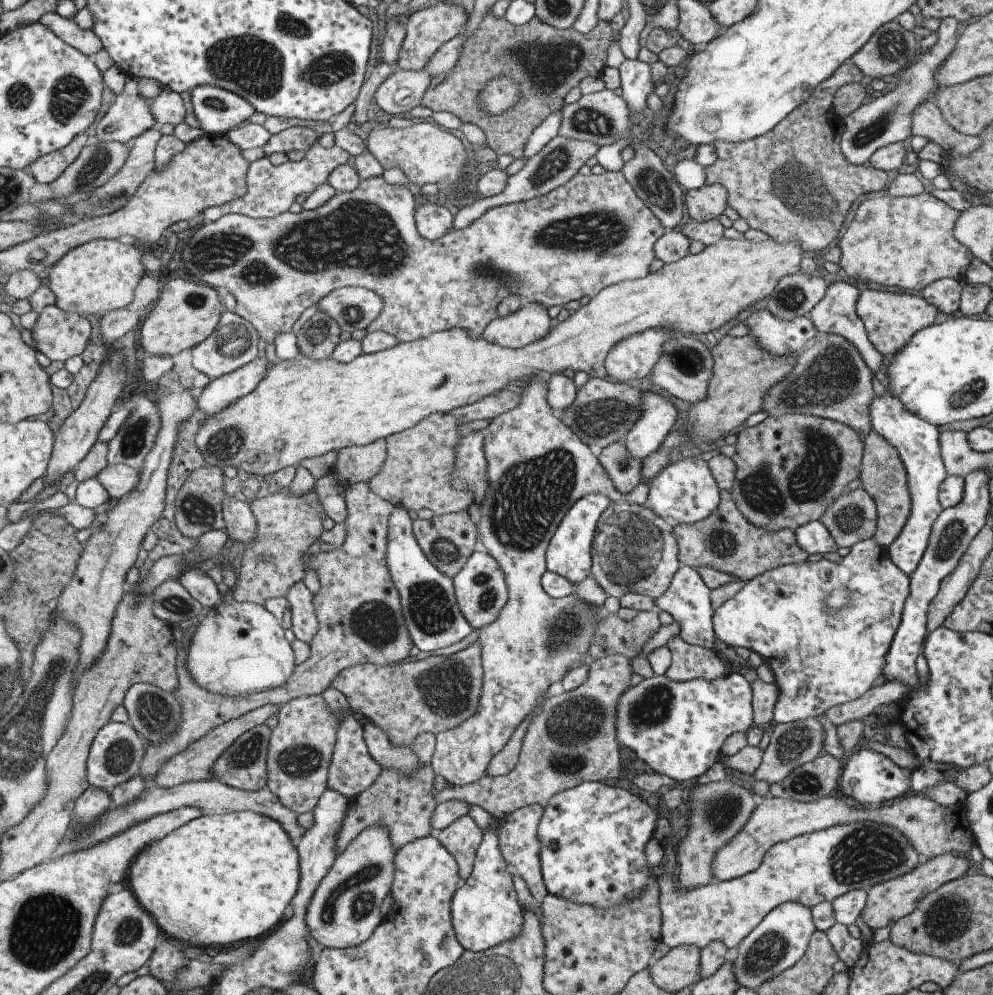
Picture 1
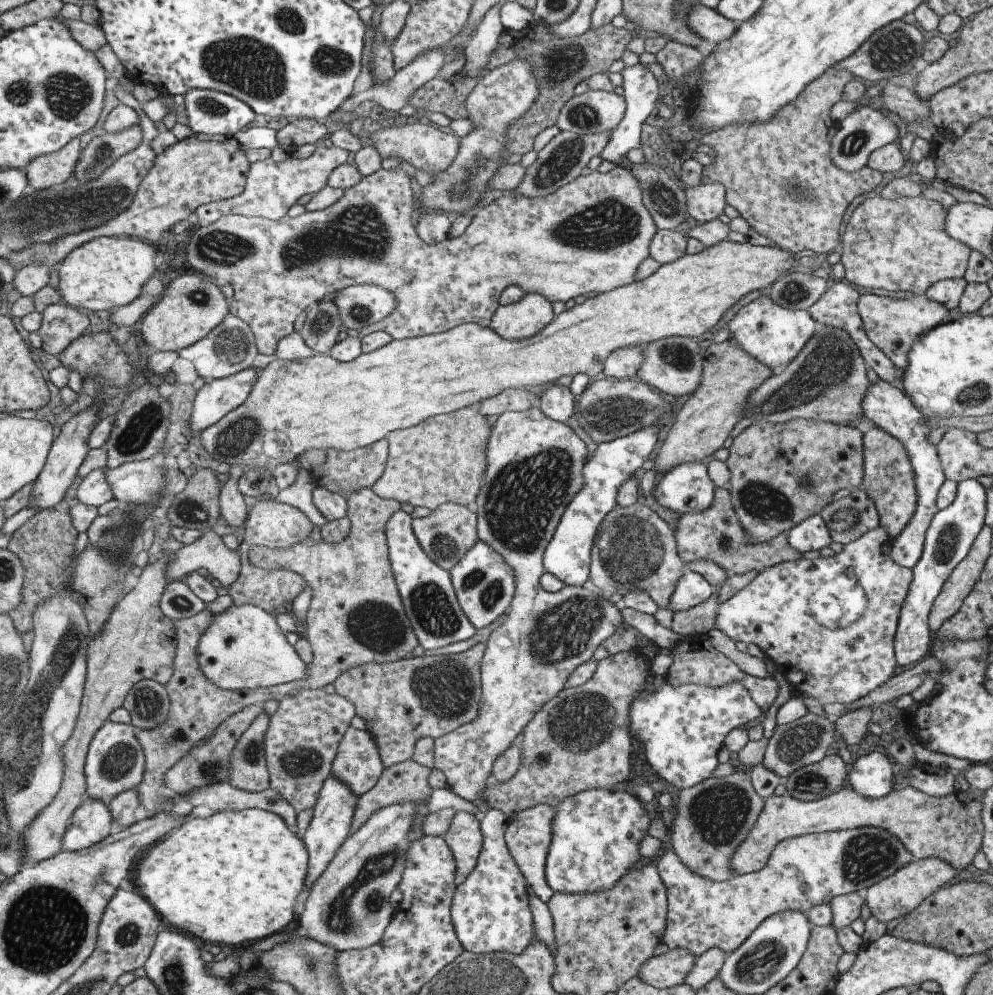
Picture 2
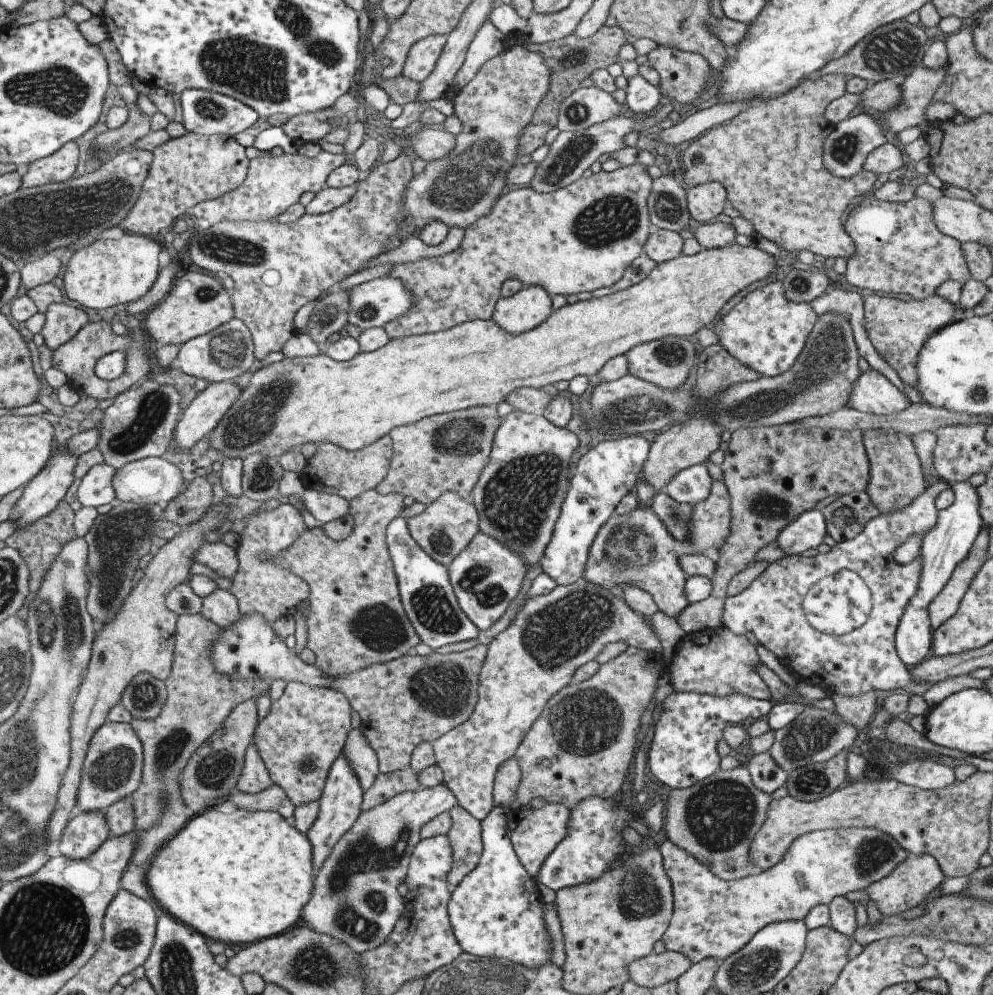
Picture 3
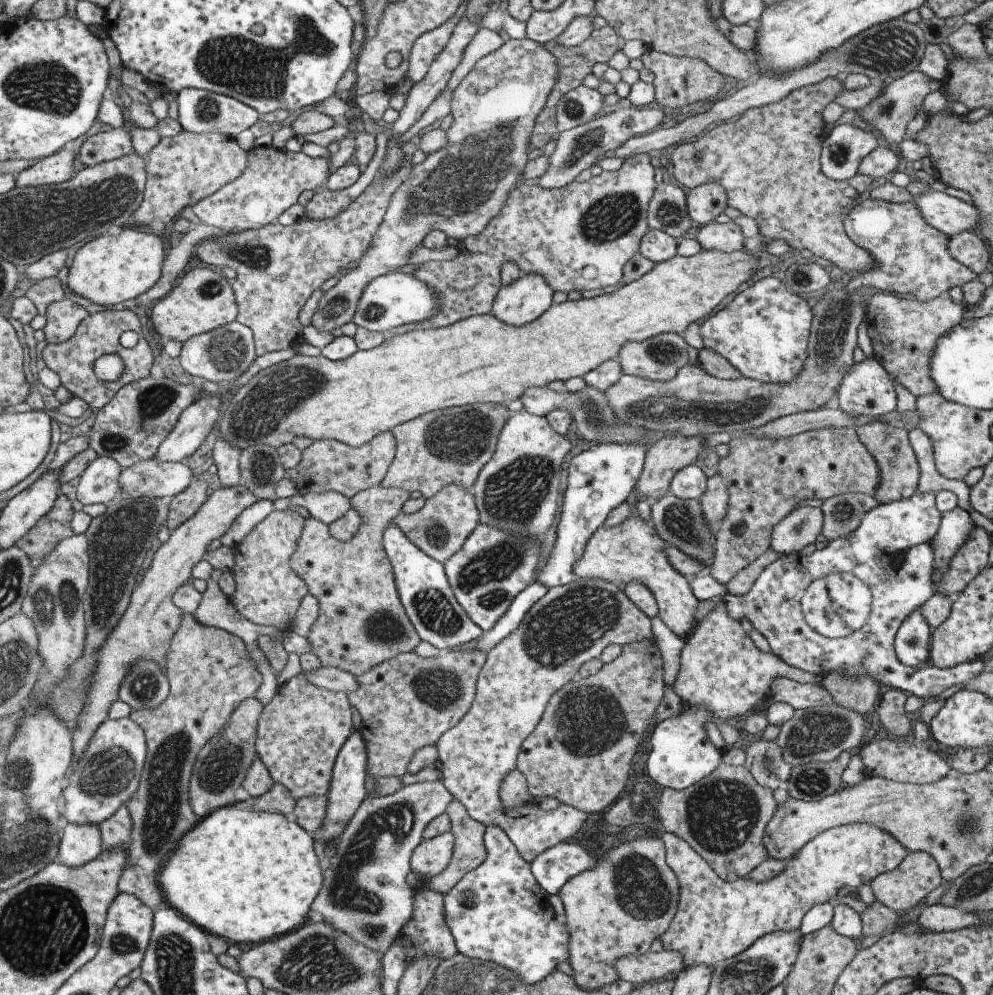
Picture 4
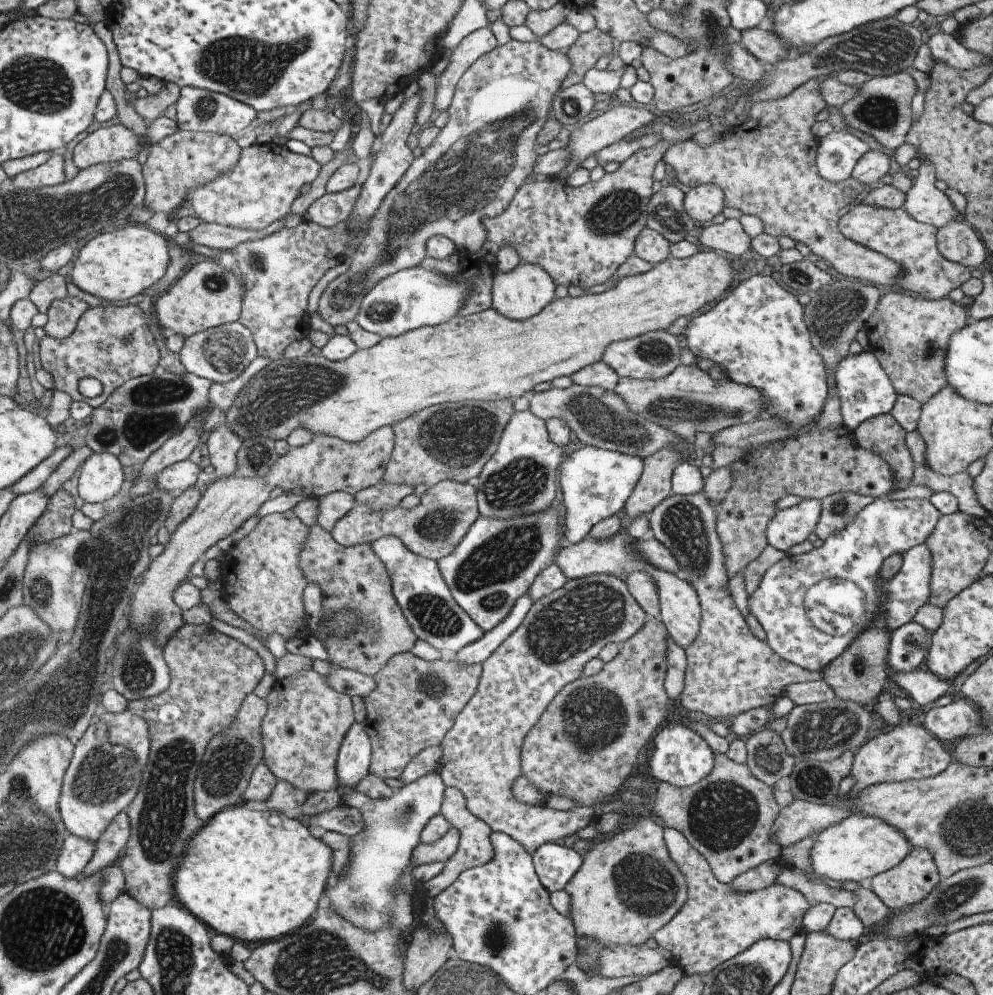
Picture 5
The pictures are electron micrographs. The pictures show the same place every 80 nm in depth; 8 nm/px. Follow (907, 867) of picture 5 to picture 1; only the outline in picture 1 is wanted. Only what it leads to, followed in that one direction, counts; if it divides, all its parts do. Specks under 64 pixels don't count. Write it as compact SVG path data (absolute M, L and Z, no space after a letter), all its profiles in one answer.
M945 853L919 863L912 871L900 877L873 885L866 892L866 901L858 917L871 931L892 925L896 920L913 912L916 902L924 894L933 892L942 884L963 876L968 861L968 857L963 855Z

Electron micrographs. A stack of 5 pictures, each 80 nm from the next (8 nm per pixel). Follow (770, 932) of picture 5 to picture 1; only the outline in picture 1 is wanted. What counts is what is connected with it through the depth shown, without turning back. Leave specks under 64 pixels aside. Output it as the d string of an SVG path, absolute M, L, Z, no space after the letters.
M871 821L834 824L775 843L767 849L759 866L751 872L728 881L709 883L689 890L683 889L679 884L680 890L675 888L675 882L671 878L674 866L671 862L669 864L665 862L659 868L665 874L654 877L659 889L660 942L667 944L669 948L677 945L693 945L701 950L707 943L720 940L731 952L738 946L741 939L749 934L757 923L778 904L797 901L811 908L821 901L831 902L834 898L855 889L867 891L873 885L912 871L919 863L921 862L919 862L917 851L899 830Z

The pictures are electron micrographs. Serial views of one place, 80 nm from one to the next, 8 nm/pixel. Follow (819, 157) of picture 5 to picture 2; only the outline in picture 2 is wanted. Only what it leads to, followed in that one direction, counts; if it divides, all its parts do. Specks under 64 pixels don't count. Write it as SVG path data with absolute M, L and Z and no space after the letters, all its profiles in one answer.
M870 105L857 106L857 109L853 109L843 120L838 122L837 132L830 142L832 163L838 169L848 173L864 167L871 152L887 143L893 143L897 136L901 136L901 126L898 127L896 124Z

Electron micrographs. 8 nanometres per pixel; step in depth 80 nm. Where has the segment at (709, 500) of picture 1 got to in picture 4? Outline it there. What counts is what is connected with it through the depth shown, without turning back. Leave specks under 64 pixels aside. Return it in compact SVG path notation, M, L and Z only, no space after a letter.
M696 463L680 468L673 475L672 482L668 488L669 495L687 500L698 499L706 489L706 476L702 465Z

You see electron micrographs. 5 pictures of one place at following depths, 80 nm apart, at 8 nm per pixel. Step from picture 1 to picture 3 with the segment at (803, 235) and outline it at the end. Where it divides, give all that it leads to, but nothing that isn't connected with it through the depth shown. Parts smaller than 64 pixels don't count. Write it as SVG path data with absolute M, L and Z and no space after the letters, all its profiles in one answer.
M842 74L821 75L818 77L814 75L809 76L808 79L803 79L797 86L793 87L791 91L783 95L772 97L767 101L755 102L751 104L751 106L745 108L745 110L737 113L732 119L721 123L721 126L715 126L715 128L709 129L706 134L698 137L683 150L680 158L682 160L680 168L682 171L682 181L689 187L711 181L721 184L726 190L726 199L729 200L729 204L739 212L740 216L751 222L754 234L763 236L763 238L767 238L767 240L771 240L771 242L775 242L781 252L801 252L801 250L808 250L811 254L825 256L825 258L831 258L831 256L833 256L833 258L842 257L845 260L851 260L855 254L854 244L841 225L841 214L843 214L843 210L845 210L845 206L849 204L850 200L857 198L857 196L861 196L861 194L865 194L867 190L873 188L877 174L862 168L854 175L844 179L843 177L836 177L833 173L830 174L824 167L822 157L824 140L832 131L834 125L823 117L823 112L825 112L825 106L827 106L831 100L835 100L835 98L839 98L839 96L845 94L844 86L846 85L846 80L847 78Z

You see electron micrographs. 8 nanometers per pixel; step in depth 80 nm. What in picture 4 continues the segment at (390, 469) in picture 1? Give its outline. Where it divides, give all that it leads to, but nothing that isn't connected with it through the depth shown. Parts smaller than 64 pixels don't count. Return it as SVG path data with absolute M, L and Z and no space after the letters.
M475 403L429 411L390 428L395 452L379 486L397 487L408 493L417 490L424 499L445 485L471 490L481 467L491 458L498 432L509 414L504 405Z

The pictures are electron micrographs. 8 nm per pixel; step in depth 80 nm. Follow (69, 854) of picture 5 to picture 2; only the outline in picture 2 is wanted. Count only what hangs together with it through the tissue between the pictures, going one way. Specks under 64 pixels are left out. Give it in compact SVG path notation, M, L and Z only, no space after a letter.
M86 798L70 816L62 836L62 846L75 852L94 845L115 829L107 802Z

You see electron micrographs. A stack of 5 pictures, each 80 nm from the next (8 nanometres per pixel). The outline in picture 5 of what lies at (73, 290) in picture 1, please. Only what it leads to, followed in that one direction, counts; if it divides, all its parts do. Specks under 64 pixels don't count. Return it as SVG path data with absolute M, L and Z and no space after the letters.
M118 225L115 230L107 229L105 232L95 233L94 237L79 249L77 258L71 266L71 282L91 296L103 298L111 303L123 302L131 296L144 293L148 286L163 276L169 260L167 250L167 242L155 230L143 226Z

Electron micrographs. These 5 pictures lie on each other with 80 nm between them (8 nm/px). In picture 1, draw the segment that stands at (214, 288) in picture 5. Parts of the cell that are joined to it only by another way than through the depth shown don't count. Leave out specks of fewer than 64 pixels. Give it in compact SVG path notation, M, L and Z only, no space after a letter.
M191 278L168 280L161 288L159 298L149 314L139 323L139 346L145 354L156 357L171 357L205 340L217 326L221 315L221 293L205 283Z

